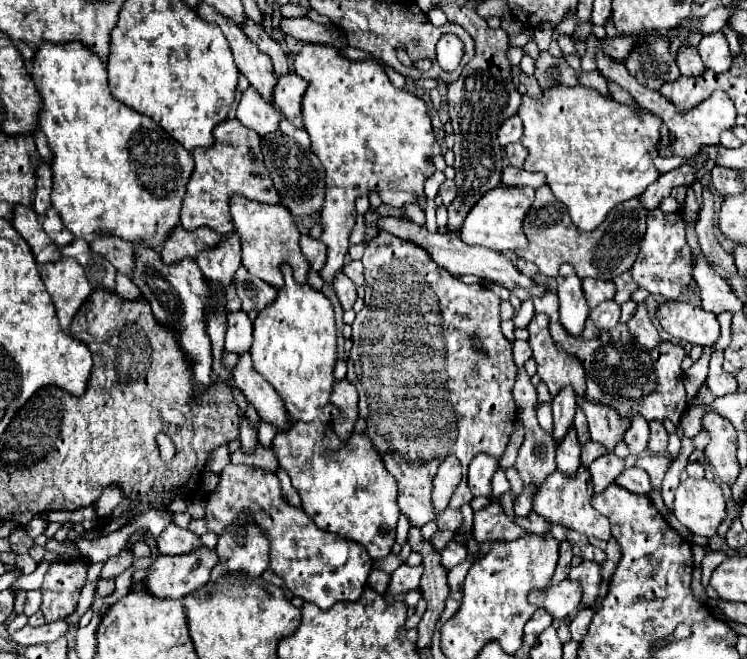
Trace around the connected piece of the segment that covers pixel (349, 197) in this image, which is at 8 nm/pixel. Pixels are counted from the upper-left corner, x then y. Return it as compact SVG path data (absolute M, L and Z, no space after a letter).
M307 44L295 56L295 72L309 82L307 92L303 96L303 128L311 136L311 148L319 156L323 172L325 172L325 202L321 210L323 236L321 240L327 244L327 264L321 270L323 282L331 284L335 274L343 268L343 262L349 248L349 232L355 224L355 200L363 194L375 190L381 196L381 202L393 208L403 210L405 204L417 202L425 198L423 184L429 176L433 176L435 166L429 162L431 156L441 154L441 146L435 140L429 108L427 104L411 92L397 90L383 70L383 66L375 60L351 62L339 56L337 48Z

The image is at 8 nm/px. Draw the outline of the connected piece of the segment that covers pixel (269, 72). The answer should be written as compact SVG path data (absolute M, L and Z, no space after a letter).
M211 10L211 16L215 20L215 24L223 30L231 52L235 56L235 64L239 68L241 74L247 76L247 80L251 82L253 88L257 88L257 92L271 102L271 92L275 86L275 74L273 74L273 62L267 54L263 54L257 44L253 44L245 32L237 26L231 24L231 20L227 20L225 16L219 16L219 12Z

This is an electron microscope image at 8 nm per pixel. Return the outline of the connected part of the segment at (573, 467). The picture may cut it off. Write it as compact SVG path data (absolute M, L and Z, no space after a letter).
M571 428L567 436L557 444L557 470L563 472L565 476L575 476L575 472L581 466L579 452L581 452L581 444L575 436L575 428Z

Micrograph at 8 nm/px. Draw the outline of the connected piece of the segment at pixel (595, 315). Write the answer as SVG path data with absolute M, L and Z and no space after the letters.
M607 300L603 304L599 304L593 312L591 312L591 320L597 324L597 328L603 328L603 330L611 330L617 322L619 322L619 316L621 316L621 308L617 302L613 300Z

